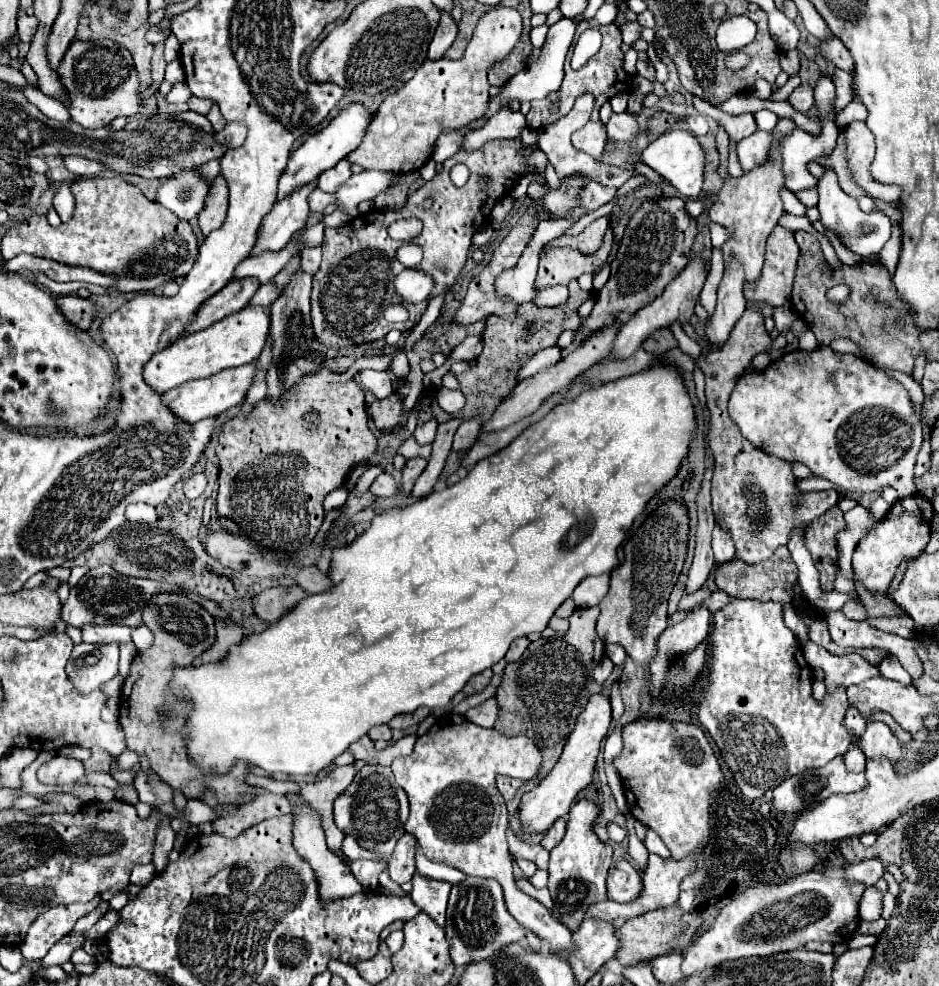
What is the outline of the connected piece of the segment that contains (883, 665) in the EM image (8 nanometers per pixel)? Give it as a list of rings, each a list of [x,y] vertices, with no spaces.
[[[887,655],[887,657],[879,663],[879,671],[881,671],[881,675],[887,677],[887,679],[899,681],[901,685],[911,685],[909,673],[901,667],[901,663],[899,663],[893,655]]]

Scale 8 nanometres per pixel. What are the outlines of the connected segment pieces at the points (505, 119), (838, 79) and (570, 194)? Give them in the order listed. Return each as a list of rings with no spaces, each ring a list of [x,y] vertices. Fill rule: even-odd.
[[[503,108],[490,118],[483,127],[467,133],[461,149],[463,151],[481,149],[481,145],[491,141],[491,139],[515,139],[521,133],[521,129],[525,129],[525,127],[527,127],[525,115]]]
[[[837,69],[835,75],[833,75],[833,83],[835,83],[835,87],[837,87],[835,109],[837,109],[837,113],[841,113],[841,109],[855,99],[855,95],[853,95],[853,77],[849,77],[847,71]]]
[[[571,175],[569,183],[561,183],[559,189],[549,189],[547,187],[547,195],[543,197],[543,205],[541,209],[549,215],[555,217],[565,217],[571,215],[573,209],[579,207],[579,191],[581,191],[581,181],[579,175]]]

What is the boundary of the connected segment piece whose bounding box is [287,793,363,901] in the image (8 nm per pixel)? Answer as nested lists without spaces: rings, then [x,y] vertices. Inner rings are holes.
[[[289,793],[287,797],[299,803],[299,807],[293,809],[293,815],[295,815],[295,829],[293,829],[295,839],[293,839],[293,845],[295,845],[297,853],[313,867],[313,871],[315,871],[315,875],[317,875],[317,879],[319,879],[321,897],[323,897],[325,901],[331,901],[331,899],[341,899],[341,897],[351,897],[351,895],[355,895],[355,893],[361,893],[363,887],[361,887],[361,883],[353,877],[351,869],[349,869],[335,853],[329,851],[329,847],[327,847],[327,843],[325,843],[325,833],[323,833],[323,829],[321,829],[319,813],[317,813],[303,797],[291,795],[291,793]]]

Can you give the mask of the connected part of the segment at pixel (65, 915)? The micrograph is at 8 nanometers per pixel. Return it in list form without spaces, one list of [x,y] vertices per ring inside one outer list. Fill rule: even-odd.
[[[95,895],[95,899],[91,899],[89,903],[51,907],[49,911],[39,915],[27,931],[25,941],[19,945],[23,957],[27,961],[43,959],[49,953],[49,949],[75,927],[79,917],[91,913],[99,905],[99,899],[101,895]]]

